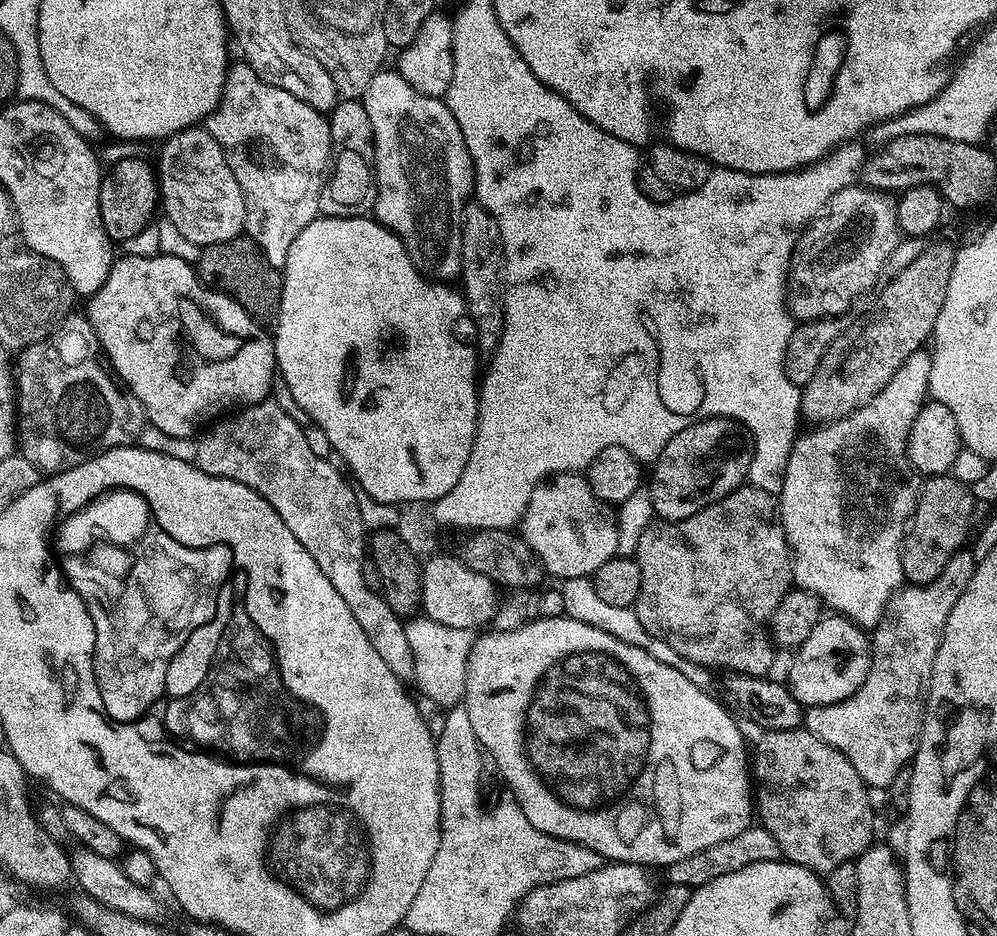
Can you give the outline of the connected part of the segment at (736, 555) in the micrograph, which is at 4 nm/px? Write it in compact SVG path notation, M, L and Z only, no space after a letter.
M745 483L730 494L726 494L721 500L716 500L710 506L698 510L698 514L690 514L690 518L682 518L681 520L657 519L648 524L646 530L642 530L634 558L642 570L642 590L638 594L634 609L639 622L642 622L642 626L649 634L654 638L662 638L662 642L666 642L666 646L670 646L673 650L678 650L678 654L682 654L682 658L700 664L709 670L725 668L725 673L741 676L767 677L771 673L768 671L772 668L774 641L770 635L770 621L778 602L782 602L782 598L794 587L792 550L788 546L788 539L780 521L780 505L773 493L756 488L753 484Z

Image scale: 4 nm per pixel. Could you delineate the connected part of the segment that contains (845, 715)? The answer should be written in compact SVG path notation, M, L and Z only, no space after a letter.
M961 550L954 554L954 558L950 558L946 570L942 570L942 574L934 578L934 582L908 584L894 593L884 608L884 616L879 626L870 636L872 661L866 674L866 682L862 682L862 686L858 686L858 690L850 694L850 698L817 708L809 707L805 713L803 727L822 738L822 742L838 749L848 759L850 766L858 770L869 789L887 789L898 773L911 765L912 757L916 755L916 748L920 744L920 731L924 728L928 687L942 630L946 626L946 618L950 618L950 610L954 610L954 602L962 598L962 590L966 590L970 578L974 578L977 563L977 557L971 551Z

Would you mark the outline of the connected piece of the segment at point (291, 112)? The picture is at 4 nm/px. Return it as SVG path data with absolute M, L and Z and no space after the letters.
M233 63L229 67L224 78L224 89L220 94L220 105L217 106L215 112L208 116L206 127L211 136L224 147L226 162L230 166L230 170L234 170L234 178L238 178L238 186L242 190L242 198L246 206L244 232L248 239L259 246L262 254L266 254L266 262L270 262L270 266L283 269L286 258L290 254L290 246L294 246L294 238L298 238L298 234L302 234L302 230L306 226L310 226L310 222L314 222L320 216L320 191L324 189L324 181L329 175L332 162L332 135L328 125L328 116L325 113L314 110L314 106L310 106L302 98L294 98L294 94L290 94L290 90L282 90L278 86L266 82L248 63L239 63Z

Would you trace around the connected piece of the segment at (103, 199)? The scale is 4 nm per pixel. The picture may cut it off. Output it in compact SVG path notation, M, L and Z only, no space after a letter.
M128 156L120 160L100 181L100 213L102 226L109 240L123 242L134 238L134 234L142 234L142 230L153 223L158 212L160 185L158 172L144 160L136 156Z

